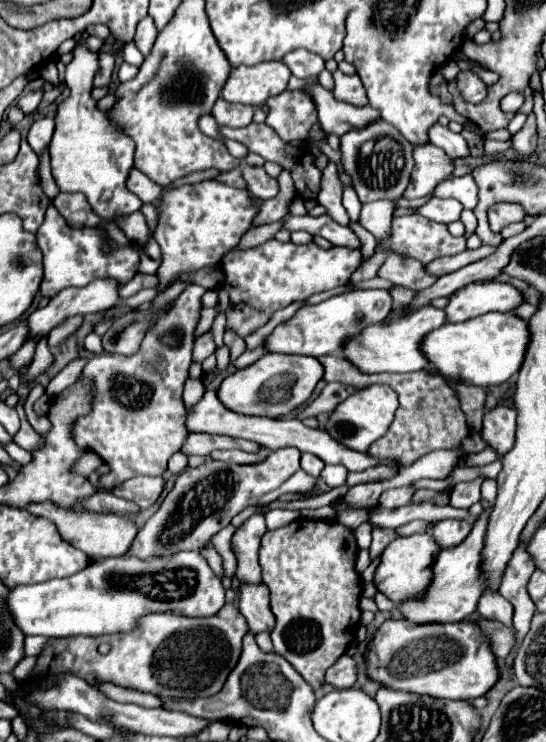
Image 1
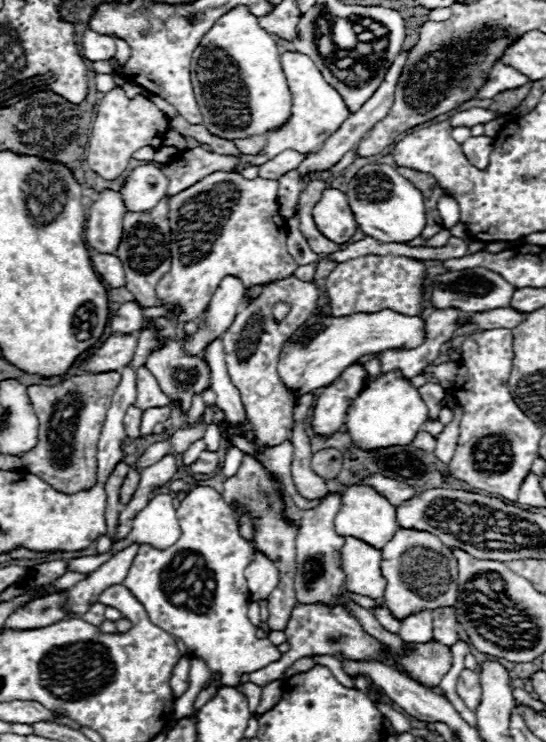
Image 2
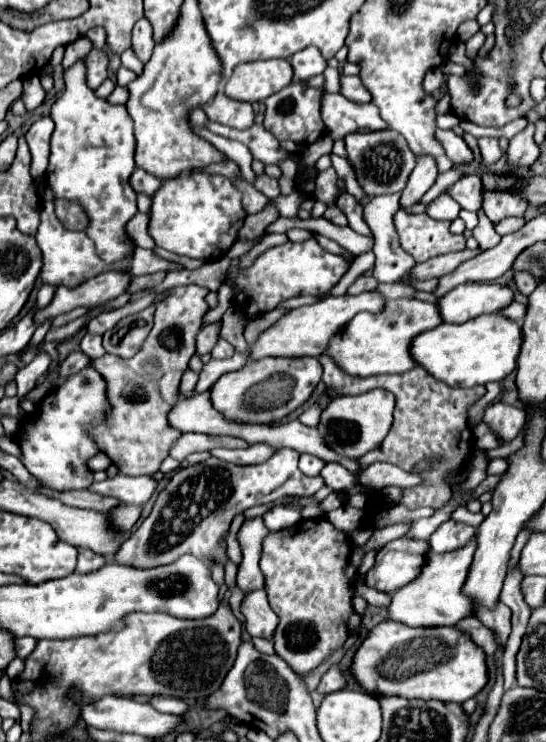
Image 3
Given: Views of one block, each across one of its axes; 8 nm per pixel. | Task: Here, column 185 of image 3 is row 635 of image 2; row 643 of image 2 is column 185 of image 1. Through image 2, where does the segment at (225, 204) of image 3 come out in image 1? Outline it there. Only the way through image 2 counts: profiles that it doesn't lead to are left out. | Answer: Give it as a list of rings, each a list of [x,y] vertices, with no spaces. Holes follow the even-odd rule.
[[[204,180],[164,190],[158,206],[158,224],[154,228],[154,240],[162,248],[158,290],[164,290],[168,282],[174,280],[180,272],[216,266],[250,228],[256,212],[258,208],[252,206],[248,190],[236,190],[220,180]]]

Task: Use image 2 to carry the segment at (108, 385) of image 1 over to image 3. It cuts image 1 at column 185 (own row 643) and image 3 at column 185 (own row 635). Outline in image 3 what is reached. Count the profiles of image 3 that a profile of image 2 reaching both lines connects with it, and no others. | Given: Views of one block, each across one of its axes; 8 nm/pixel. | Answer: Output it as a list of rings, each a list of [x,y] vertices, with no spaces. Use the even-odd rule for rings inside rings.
[[[196,284],[170,288],[168,296],[162,302],[156,302],[154,328],[134,358],[124,360],[120,356],[104,354],[102,358],[92,360],[92,366],[108,382],[108,400],[112,404],[108,420],[92,428],[92,438],[102,452],[112,456],[110,460],[126,476],[150,476],[158,472],[160,462],[168,456],[170,446],[180,436],[180,432],[168,426],[166,414],[176,404],[180,376],[196,352],[196,336],[204,324],[204,314],[210,310],[206,304],[208,292],[208,288]]]

